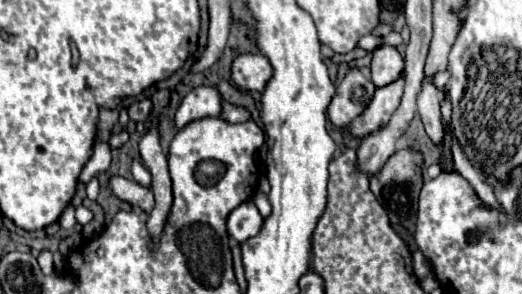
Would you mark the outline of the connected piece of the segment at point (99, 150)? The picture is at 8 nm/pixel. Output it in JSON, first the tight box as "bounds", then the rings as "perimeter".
{"bounds":[80,142,112,182],"perimeter":[[[98,142],[98,144],[94,144],[92,156],[90,156],[90,160],[86,162],[86,166],[82,168],[80,180],[82,180],[82,182],[88,182],[92,176],[96,176],[96,174],[108,170],[110,160],[112,160],[112,154],[110,154],[108,142]]]}

